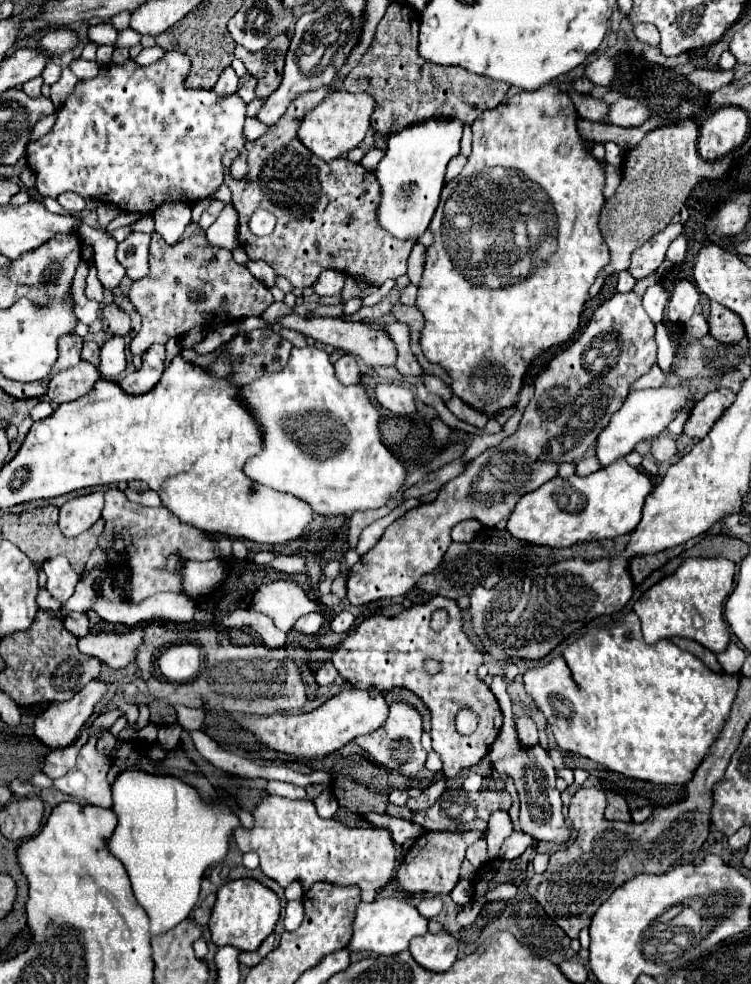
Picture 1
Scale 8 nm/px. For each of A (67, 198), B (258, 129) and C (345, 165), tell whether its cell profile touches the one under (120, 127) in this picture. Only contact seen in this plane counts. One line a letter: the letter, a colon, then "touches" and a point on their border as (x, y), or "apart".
A: touches (74, 192)
B: touches (242, 131)
C: touches (223, 164)

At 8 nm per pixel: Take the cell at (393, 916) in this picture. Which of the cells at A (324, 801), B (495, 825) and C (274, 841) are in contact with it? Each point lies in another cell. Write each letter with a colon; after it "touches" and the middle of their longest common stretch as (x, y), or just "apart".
A: apart
B: apart
C: touches (368, 902)

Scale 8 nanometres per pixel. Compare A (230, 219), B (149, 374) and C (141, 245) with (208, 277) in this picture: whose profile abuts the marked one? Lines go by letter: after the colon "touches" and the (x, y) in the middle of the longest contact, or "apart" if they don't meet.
A: touches (216, 245)
B: touches (152, 345)
C: touches (148, 261)

